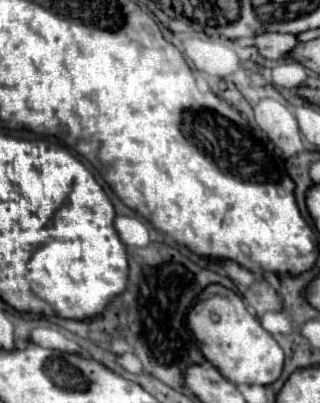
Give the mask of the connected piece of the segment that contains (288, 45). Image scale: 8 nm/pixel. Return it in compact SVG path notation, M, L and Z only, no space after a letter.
M267 33L267 35L257 35L255 45L259 53L267 59L285 59L297 45L297 35L291 33Z

